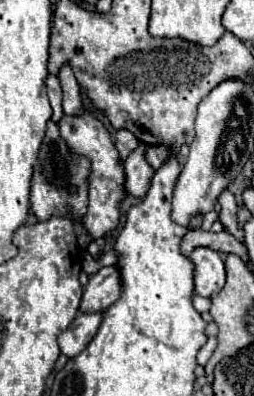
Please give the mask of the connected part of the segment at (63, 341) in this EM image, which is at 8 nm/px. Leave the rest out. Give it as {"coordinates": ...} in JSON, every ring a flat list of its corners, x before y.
{"coordinates":[[80,313,76,319,70,323,70,327,58,337,58,347,62,355,66,357,76,357,86,349,86,345,94,339,98,325,102,321,100,313]]}

